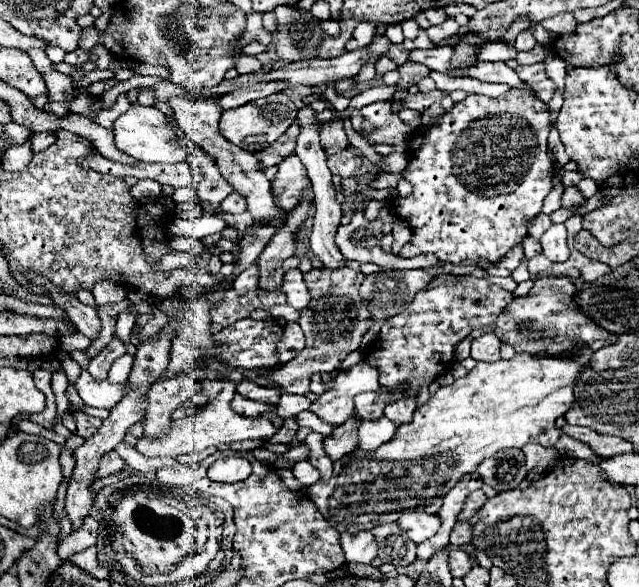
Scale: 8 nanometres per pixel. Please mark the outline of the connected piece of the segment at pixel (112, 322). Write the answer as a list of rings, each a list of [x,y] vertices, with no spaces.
[[[124,298],[120,304],[106,304],[106,306],[100,306],[98,312],[100,312],[100,324],[102,324],[102,330],[100,330],[100,340],[96,340],[96,344],[90,344],[90,348],[84,350],[84,354],[88,358],[94,358],[114,336],[114,330],[116,330],[116,316],[120,312],[124,312],[132,302],[128,298]]]

